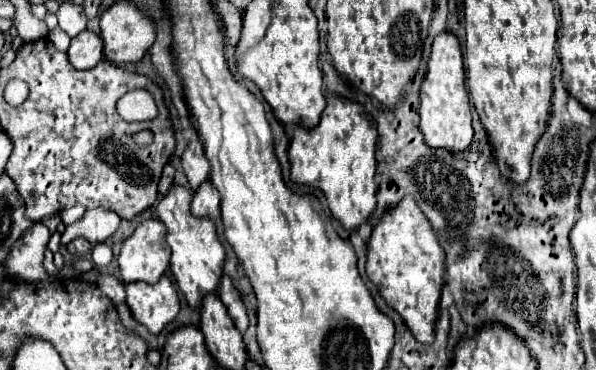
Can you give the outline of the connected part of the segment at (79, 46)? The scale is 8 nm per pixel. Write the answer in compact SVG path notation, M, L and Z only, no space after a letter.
M83 30L83 34L71 38L71 46L67 54L69 54L69 62L77 70L89 70L103 60L103 40L99 38L99 34L91 30Z

